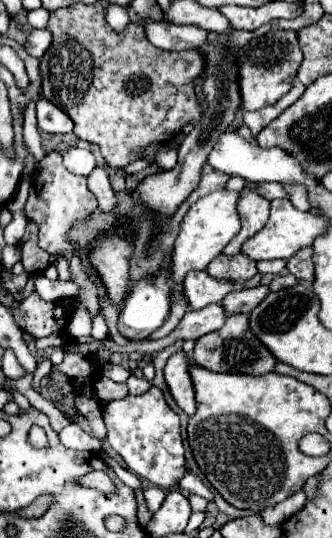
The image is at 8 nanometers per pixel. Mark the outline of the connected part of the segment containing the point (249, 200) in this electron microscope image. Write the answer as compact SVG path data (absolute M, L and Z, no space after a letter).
M242 192L238 202L238 212L242 218L242 230L230 240L228 248L224 248L224 254L238 254L242 250L242 244L252 238L256 232L260 232L268 220L270 214L270 202L260 198L254 192Z

